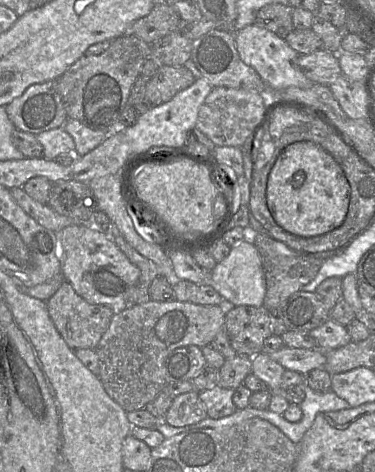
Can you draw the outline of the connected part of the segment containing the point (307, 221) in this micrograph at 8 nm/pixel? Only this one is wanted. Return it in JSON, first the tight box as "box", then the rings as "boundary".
{"box":[266,141,350,239],"boundary":[[[312,141],[294,142],[277,157],[267,180],[266,204],[276,224],[293,236],[311,239],[337,228],[350,201],[350,186],[333,156]]]}

